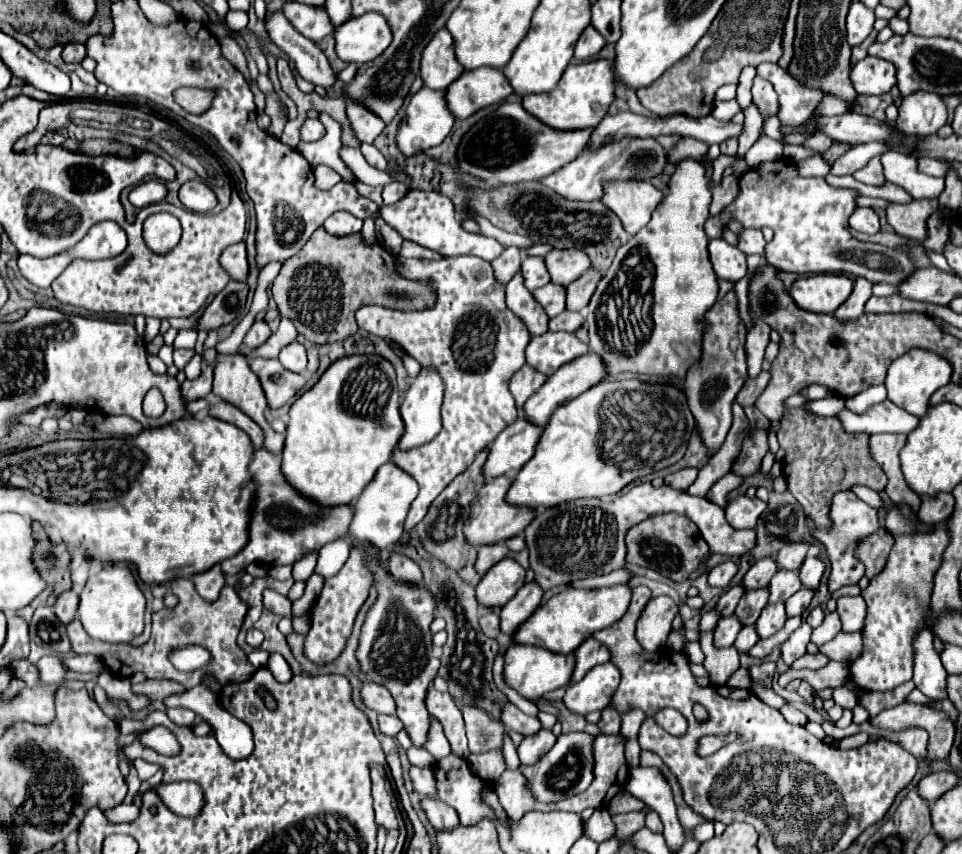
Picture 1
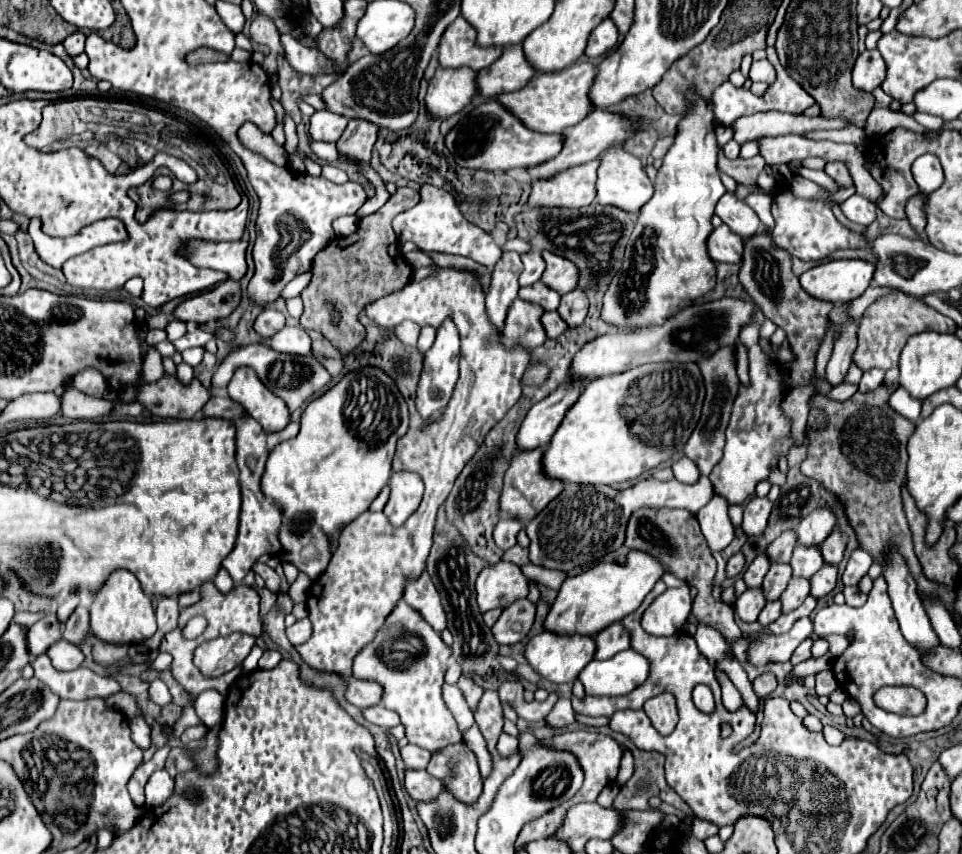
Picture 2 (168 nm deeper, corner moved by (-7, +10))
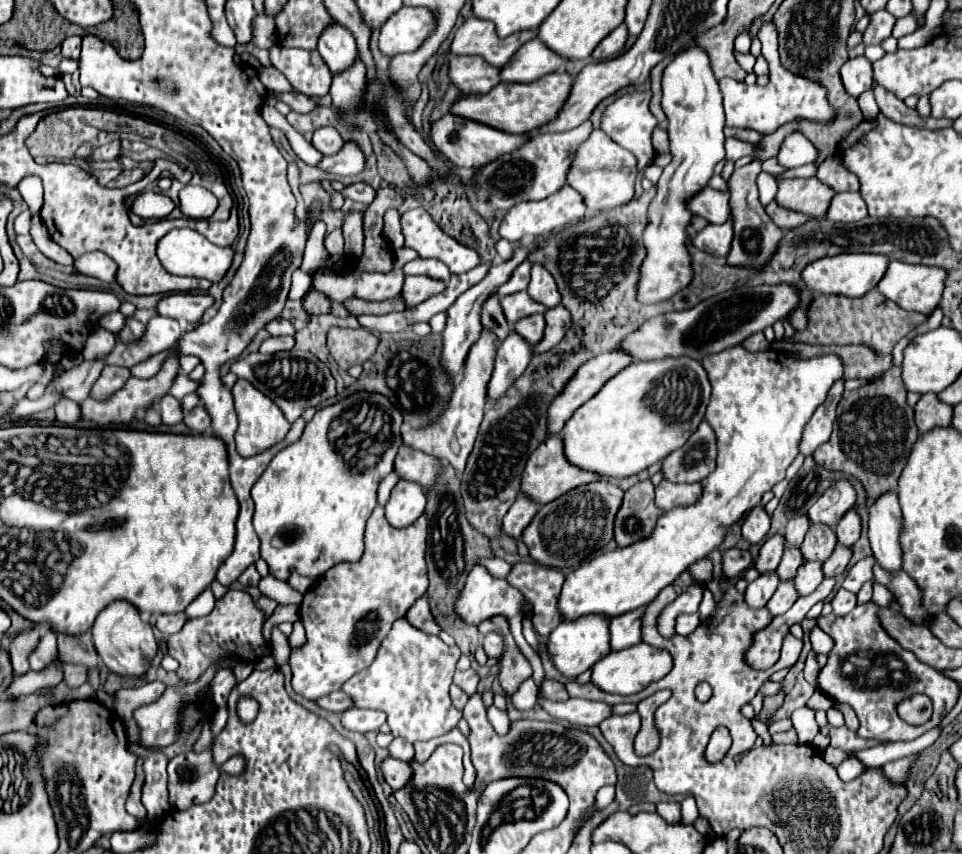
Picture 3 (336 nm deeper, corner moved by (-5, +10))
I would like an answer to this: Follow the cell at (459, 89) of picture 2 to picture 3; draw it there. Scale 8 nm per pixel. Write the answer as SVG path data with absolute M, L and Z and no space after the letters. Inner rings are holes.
M451 56L449 78L463 94L485 94L501 82L501 68L491 66L485 58Z

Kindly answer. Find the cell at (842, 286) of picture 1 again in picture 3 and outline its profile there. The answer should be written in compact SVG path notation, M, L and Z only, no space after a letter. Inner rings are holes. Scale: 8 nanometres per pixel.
M839 254L809 264L803 270L801 278L809 290L823 294L853 294L855 298L859 298L879 284L883 274L887 272L887 266L889 258L885 254Z

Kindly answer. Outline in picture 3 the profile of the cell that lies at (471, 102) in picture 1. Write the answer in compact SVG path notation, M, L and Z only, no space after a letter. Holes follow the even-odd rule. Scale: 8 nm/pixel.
M539 38L521 46L517 54L503 66L501 80L503 82L535 82L537 78L557 72L567 64L567 58L549 50Z

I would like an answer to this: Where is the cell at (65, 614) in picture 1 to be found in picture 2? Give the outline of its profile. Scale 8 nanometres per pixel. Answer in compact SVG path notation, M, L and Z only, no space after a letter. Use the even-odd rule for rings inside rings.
M77 606L69 616L69 620L65 622L63 638L71 644L81 644L87 638L87 630L89 630L89 612L85 606Z

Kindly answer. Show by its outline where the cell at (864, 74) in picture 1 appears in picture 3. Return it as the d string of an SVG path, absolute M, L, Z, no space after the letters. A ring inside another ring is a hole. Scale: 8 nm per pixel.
M865 56L847 60L841 66L839 74L841 74L841 82L843 82L847 94L851 94L855 98L859 94L863 94L865 90L873 88L873 68L871 68L871 62Z

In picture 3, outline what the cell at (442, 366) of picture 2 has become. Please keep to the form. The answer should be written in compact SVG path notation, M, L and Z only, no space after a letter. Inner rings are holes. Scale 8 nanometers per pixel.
M529 240L529 242L521 244L519 248L515 248L515 250L513 250L513 256L511 256L507 262L493 264L493 266L489 268L487 276L485 276L479 284L471 286L467 292L463 292L463 294L455 300L455 304L447 310L447 312L449 312L449 318L447 318L447 326L445 326L445 330L443 330L443 356L441 356L441 366L445 366L445 372L447 372L451 378L457 374L457 370L461 370L461 366L465 364L465 358L467 358L469 348L471 348L473 342L477 342L479 336L481 336L481 330L483 330L483 328L481 328L481 308L483 308L483 302L485 302L499 286L503 286L503 284L511 278L513 270L515 270L523 260L527 260L527 256L533 254L537 248L539 248L539 244L537 244L535 240Z

